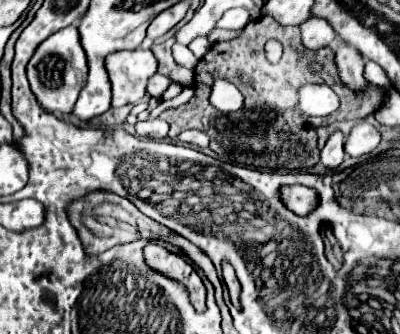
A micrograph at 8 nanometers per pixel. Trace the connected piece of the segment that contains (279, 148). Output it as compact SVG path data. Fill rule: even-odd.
M262 16L258 20L248 22L248 26L242 30L242 34L230 42L218 42L210 48L208 60L200 60L196 68L196 92L194 96L178 106L168 108L160 114L162 120L170 124L168 138L174 140L182 130L196 128L210 136L210 148L218 154L220 160L232 162L238 166L256 166L262 170L278 170L278 172L298 172L312 168L320 160L320 150L316 144L302 142L302 126L300 126L300 110L298 110L298 98L296 92L302 84L308 82L324 82L328 84L338 96L340 96L340 108L334 112L334 120L348 120L348 118L364 118L372 114L382 104L382 88L370 86L364 98L356 98L348 88L344 88L336 74L334 64L334 52L330 48L320 50L302 50L300 32L296 26L280 26L272 16ZM266 40L280 40L284 46L284 54L278 64L270 64L264 58L264 44ZM318 60L324 62L324 70L320 74L310 74L306 70L306 64ZM240 74L250 76L254 82L252 86L246 86L240 80ZM214 78L226 78L244 94L244 106L238 112L220 112L210 102L210 86Z

